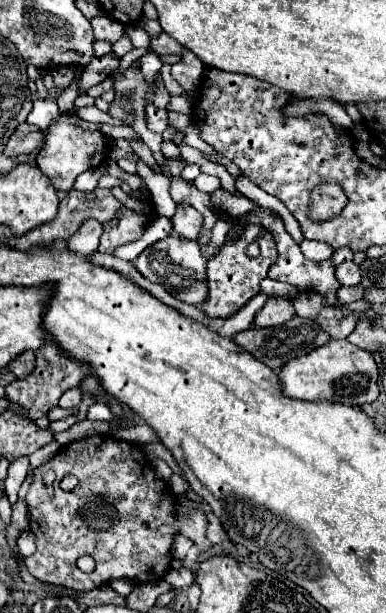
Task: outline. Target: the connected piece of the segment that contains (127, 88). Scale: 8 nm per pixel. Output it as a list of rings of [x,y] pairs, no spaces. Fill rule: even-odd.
[[[125,69],[125,73],[121,73],[115,79],[113,89],[115,89],[115,101],[109,109],[109,115],[131,125],[137,131],[137,135],[147,143],[157,163],[165,165],[165,157],[161,155],[162,135],[151,133],[147,125],[143,125],[145,103],[147,103],[145,95],[149,93],[149,101],[153,101],[155,83],[147,87],[147,83],[143,81],[143,73],[139,69]]]

